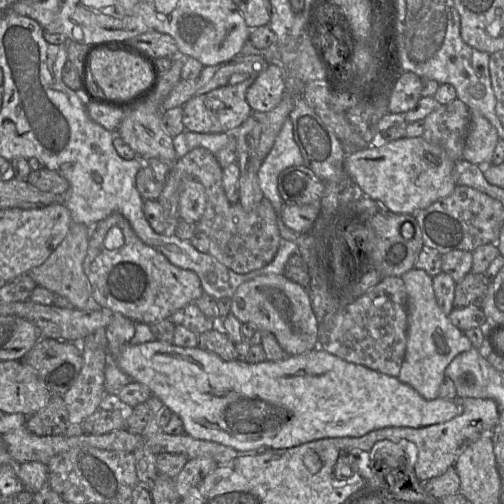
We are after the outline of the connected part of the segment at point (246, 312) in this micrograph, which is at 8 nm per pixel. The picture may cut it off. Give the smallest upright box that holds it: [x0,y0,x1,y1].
[230,274,319,356]

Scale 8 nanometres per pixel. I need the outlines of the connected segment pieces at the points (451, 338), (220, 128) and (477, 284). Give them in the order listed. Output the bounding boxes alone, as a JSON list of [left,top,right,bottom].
[[397,268,473,398],[182,77,256,133],[454,272,489,308]]

